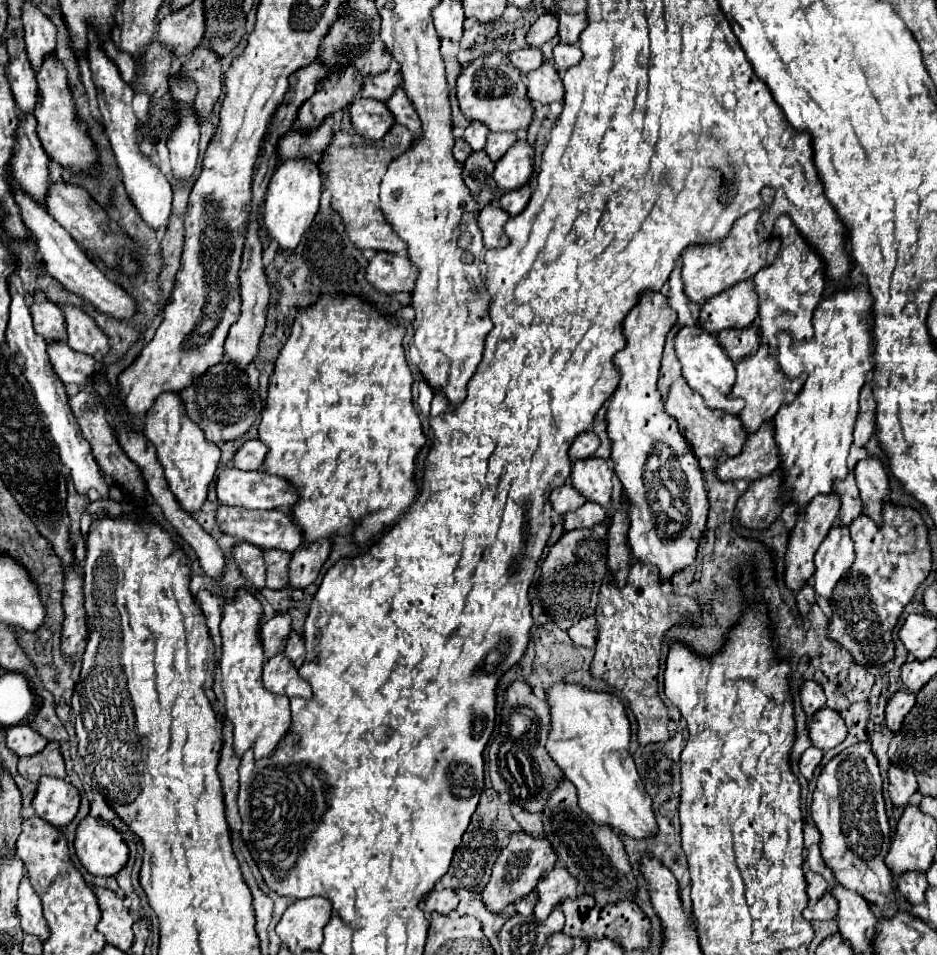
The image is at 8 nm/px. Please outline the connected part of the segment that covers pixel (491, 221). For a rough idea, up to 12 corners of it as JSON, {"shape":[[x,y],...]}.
{"shape":[[487,206],[479,214],[485,248],[509,244],[503,226],[509,214]]}

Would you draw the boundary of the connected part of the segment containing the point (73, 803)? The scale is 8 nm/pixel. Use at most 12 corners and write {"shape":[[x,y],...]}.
{"shape":[[43,776],[35,812],[63,828],[81,794],[67,778]]}

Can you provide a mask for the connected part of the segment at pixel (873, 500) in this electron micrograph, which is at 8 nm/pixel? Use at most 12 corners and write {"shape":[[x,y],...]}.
{"shape":[[881,460],[857,462],[855,478],[863,514],[883,524],[883,500],[891,492]]}

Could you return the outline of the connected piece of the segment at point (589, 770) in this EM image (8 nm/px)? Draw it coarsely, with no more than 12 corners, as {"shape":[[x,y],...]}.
{"shape":[[551,684],[547,752],[579,808],[631,838],[657,822],[615,694]]}

